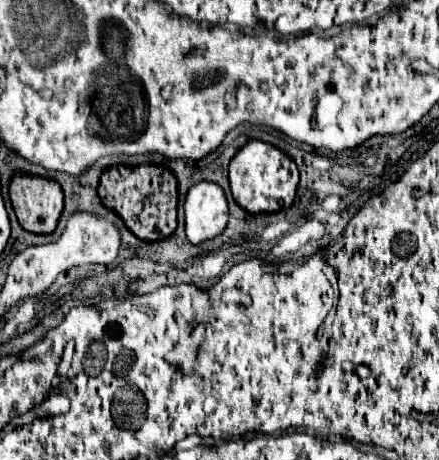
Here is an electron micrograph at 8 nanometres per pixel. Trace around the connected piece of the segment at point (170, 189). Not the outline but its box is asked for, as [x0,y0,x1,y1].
[99,167,177,241]

